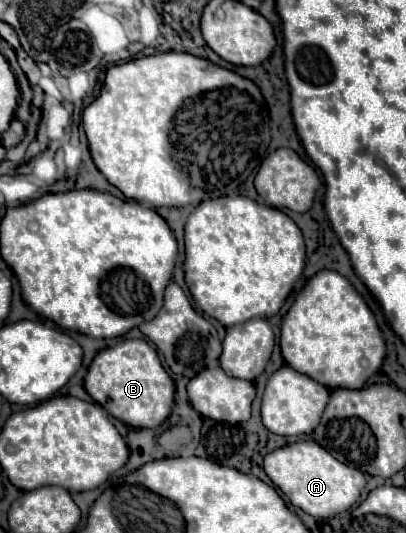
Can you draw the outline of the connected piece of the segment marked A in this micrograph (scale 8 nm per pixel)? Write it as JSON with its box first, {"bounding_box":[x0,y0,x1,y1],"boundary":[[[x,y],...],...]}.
{"bounding_box":[264,441,366,517],"boundary":[[[298,441],[268,453],[264,457],[264,471],[294,507],[312,517],[334,517],[350,509],[366,485],[364,473],[360,469],[340,463],[316,441]]]}

